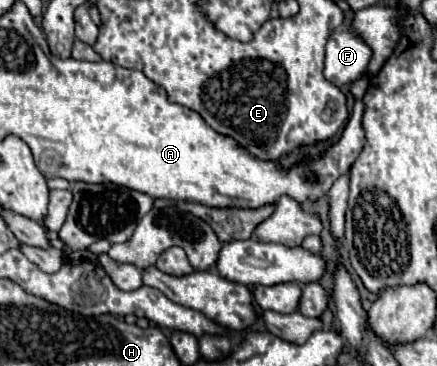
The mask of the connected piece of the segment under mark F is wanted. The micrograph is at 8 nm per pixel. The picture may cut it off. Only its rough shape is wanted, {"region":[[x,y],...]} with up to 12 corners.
{"region":[[332,30],[324,76],[336,86],[362,78],[372,48],[352,30]]}

